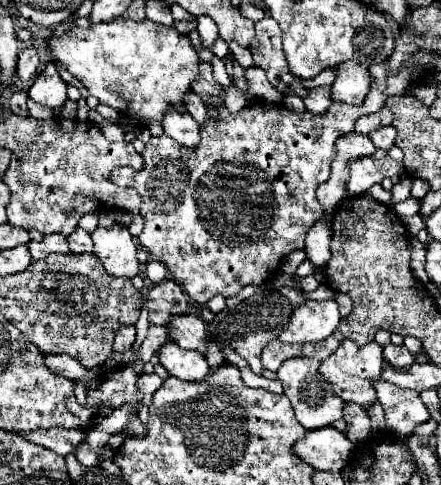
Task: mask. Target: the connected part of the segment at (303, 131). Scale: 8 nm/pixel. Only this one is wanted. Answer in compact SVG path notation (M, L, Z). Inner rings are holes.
M386 62L372 64L368 70L372 88L362 106L332 102L324 114L316 116L308 111L296 114L283 105L262 101L248 104L232 114L222 104L218 106L216 98L208 98L204 102L208 108L208 122L200 126L198 146L180 146L170 136L152 136L146 142L142 152L144 168L134 172L130 180L130 186L142 198L140 214L144 218L144 230L138 236L138 242L154 260L168 268L194 302L206 304L216 294L230 298L248 284L262 286L278 272L284 256L294 250L304 250L310 226L322 218L316 188L330 178L334 142L338 136L354 132L356 118L378 112L390 96L406 94L406 86L412 78L412 66L404 66L398 74L388 74ZM210 106L216 106L218 116L214 116Z

